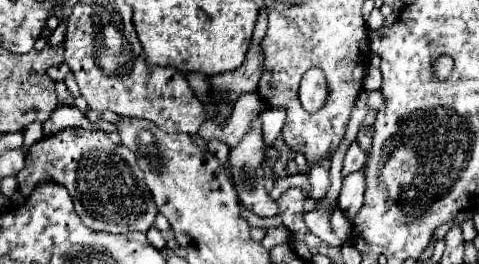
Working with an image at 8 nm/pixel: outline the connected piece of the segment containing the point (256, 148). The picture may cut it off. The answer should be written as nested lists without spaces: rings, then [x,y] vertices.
[[[254,118],[250,124],[250,130],[244,134],[244,138],[238,142],[236,148],[230,150],[228,166],[230,166],[230,178],[232,178],[232,184],[236,186],[240,204],[258,216],[276,216],[276,202],[264,190],[266,172],[264,172],[262,162],[264,162],[266,148],[268,148],[268,144],[264,142],[264,136],[262,136],[262,122],[260,122],[260,118]]]

